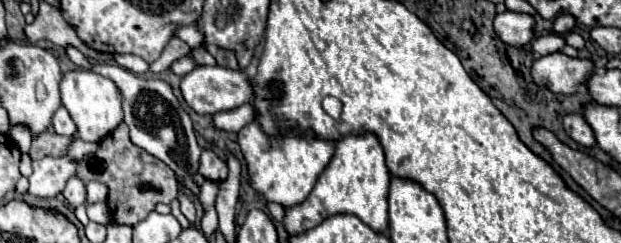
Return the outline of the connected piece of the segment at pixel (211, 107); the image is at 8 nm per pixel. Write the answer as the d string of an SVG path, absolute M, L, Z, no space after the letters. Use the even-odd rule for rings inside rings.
M196 67L188 75L184 75L184 81L180 81L180 91L184 101L190 109L194 109L200 115L214 115L220 111L236 109L250 101L250 81L246 79L244 71L234 71L226 67Z

